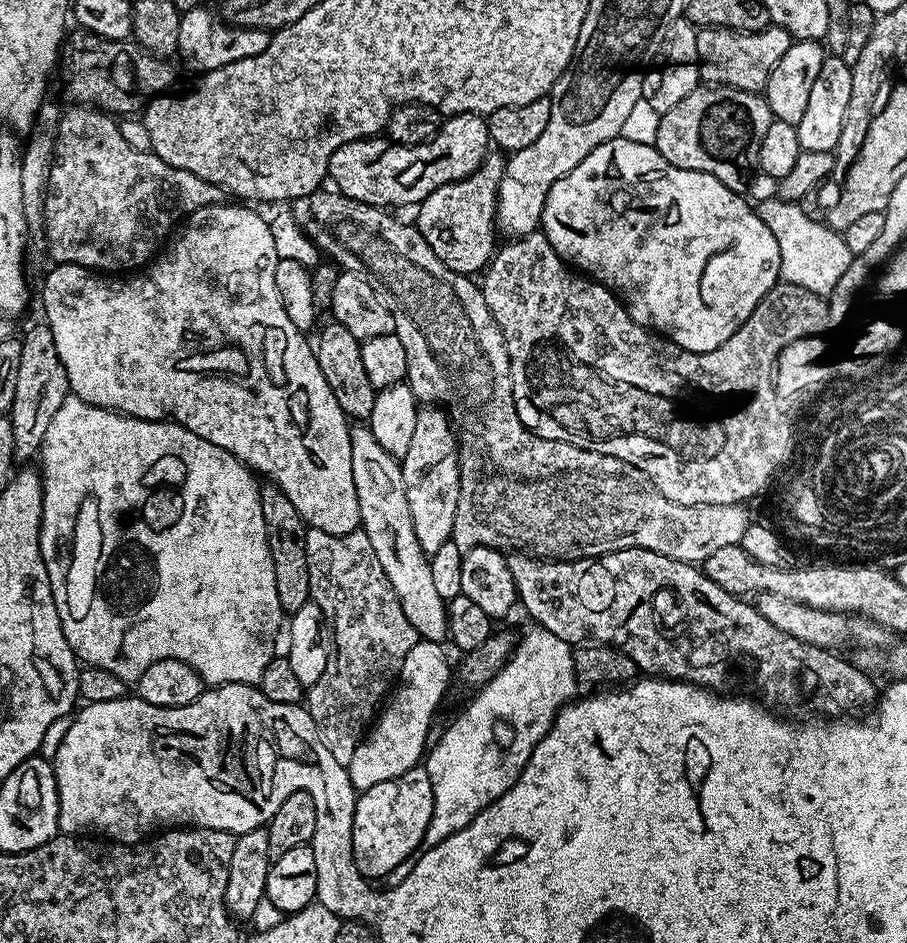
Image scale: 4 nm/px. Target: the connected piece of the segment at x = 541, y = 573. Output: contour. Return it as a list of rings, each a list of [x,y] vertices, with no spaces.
[[[641,548],[587,556],[581,560],[546,560],[529,556],[527,552],[513,551],[507,561],[516,583],[519,607],[524,607],[539,627],[550,630],[550,634],[573,646],[595,642],[619,648],[636,663],[641,673],[649,677],[683,680],[709,690],[728,690],[732,684],[732,668],[741,664],[746,671],[752,672],[752,688],[760,692],[759,699],[784,714],[808,712],[804,714],[848,718],[877,703],[877,681],[858,670],[847,655],[819,648],[794,638],[794,634],[786,634],[786,630],[778,630],[755,603],[747,604],[747,599],[731,596],[722,586],[710,582],[697,565]]]

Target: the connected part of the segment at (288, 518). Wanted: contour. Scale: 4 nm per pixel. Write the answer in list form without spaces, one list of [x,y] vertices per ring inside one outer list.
[[[260,484],[262,502],[262,522],[266,522],[266,538],[270,558],[274,562],[274,586],[278,590],[278,602],[285,613],[291,614],[302,610],[310,602],[310,566],[306,562],[306,534],[309,527],[304,523],[302,514],[290,498],[276,484]]]

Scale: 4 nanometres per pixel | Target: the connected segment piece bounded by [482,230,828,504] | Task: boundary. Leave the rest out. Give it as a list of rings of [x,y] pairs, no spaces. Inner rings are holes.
[[[543,231],[517,236],[507,243],[489,260],[483,273],[482,291],[486,306],[490,306],[508,346],[512,393],[518,418],[535,436],[561,440],[591,452],[613,456],[622,462],[630,462],[630,466],[645,472],[656,489],[670,498],[670,502],[679,504],[744,504],[751,496],[758,495],[768,483],[773,483],[777,473],[792,459],[797,437],[780,436],[780,440],[776,440],[776,436],[756,436],[764,438],[766,444],[758,440],[758,446],[754,446],[756,450],[750,450],[750,456],[744,458],[744,450],[740,450],[740,456],[732,454],[730,430],[718,424],[714,412],[706,412],[704,406],[696,404],[710,400],[704,392],[710,388],[702,386],[710,386],[710,382],[718,386],[718,378],[746,374],[748,366],[756,366],[756,370],[748,370],[750,374],[762,372],[768,364],[780,361],[786,346],[817,335],[828,323],[828,300],[825,297],[802,286],[777,282],[762,302],[754,306],[754,314],[750,314],[750,318],[746,318],[746,322],[742,322],[742,326],[738,326],[738,330],[730,334],[718,350],[691,352],[673,340],[638,326],[616,293],[591,278],[574,274],[573,269],[556,253],[554,246],[550,246]],[[704,442],[724,442],[724,446],[712,448],[708,444],[706,450],[712,454],[704,462]]]

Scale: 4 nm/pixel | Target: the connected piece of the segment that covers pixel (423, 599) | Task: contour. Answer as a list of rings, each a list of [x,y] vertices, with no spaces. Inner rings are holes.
[[[357,423],[351,431],[350,462],[354,466],[354,490],[358,490],[362,531],[370,538],[370,546],[374,546],[374,554],[378,554],[378,562],[382,562],[382,570],[386,570],[386,578],[390,578],[394,594],[398,594],[402,614],[410,618],[410,626],[414,626],[417,637],[443,641],[448,634],[448,609],[438,590],[434,590],[429,557],[418,542],[418,534],[414,534],[401,461],[382,450],[367,423]]]

